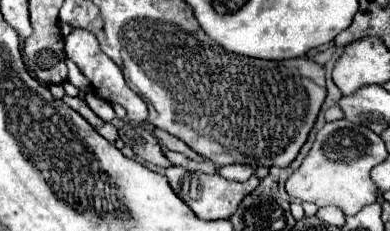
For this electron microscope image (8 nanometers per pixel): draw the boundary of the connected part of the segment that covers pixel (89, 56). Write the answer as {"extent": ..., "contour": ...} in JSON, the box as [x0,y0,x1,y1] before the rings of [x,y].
{"extent":[64,28,148,124],"contour":[[[74,28],[72,34],[64,38],[64,42],[66,42],[64,52],[76,62],[76,66],[78,66],[78,68],[82,70],[82,74],[90,80],[90,84],[94,86],[94,90],[96,90],[96,94],[98,94],[100,98],[104,98],[106,102],[116,102],[116,104],[120,104],[120,106],[128,112],[128,120],[130,120],[130,122],[138,122],[138,124],[140,124],[140,122],[146,122],[146,118],[148,118],[148,106],[146,106],[146,102],[144,102],[142,98],[138,98],[138,94],[134,94],[134,92],[128,88],[122,70],[100,50],[100,44],[98,44],[96,36],[94,36],[90,30]]]}

